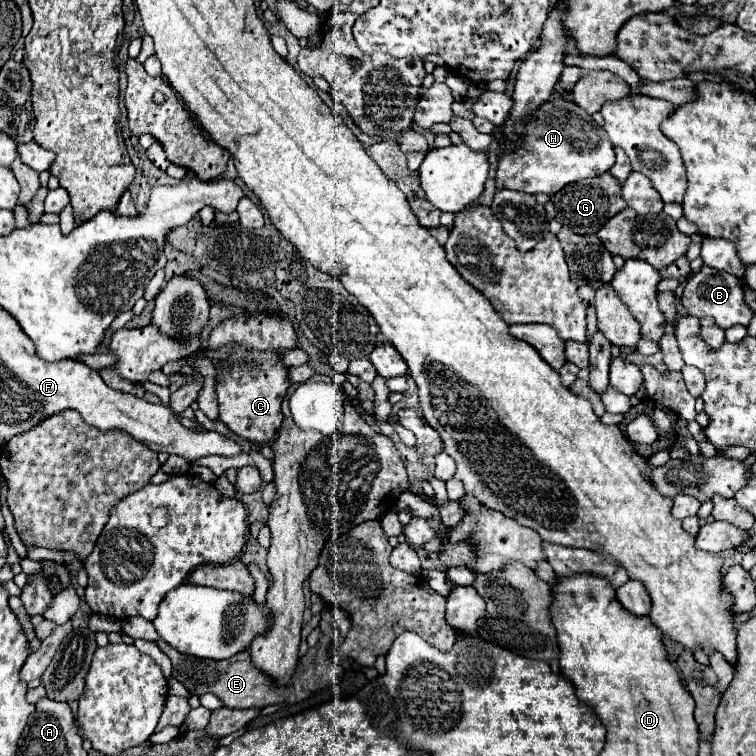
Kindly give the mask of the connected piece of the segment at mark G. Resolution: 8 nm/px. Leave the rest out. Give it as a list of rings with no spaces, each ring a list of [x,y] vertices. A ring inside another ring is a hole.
[[[610,173],[592,177],[592,179],[584,179],[578,183],[572,183],[564,189],[560,189],[554,197],[552,203],[556,207],[556,221],[562,223],[564,229],[576,231],[576,233],[598,233],[598,229],[610,219],[614,217],[618,211],[626,209],[624,199],[620,197],[620,183],[616,179],[612,179]]]

